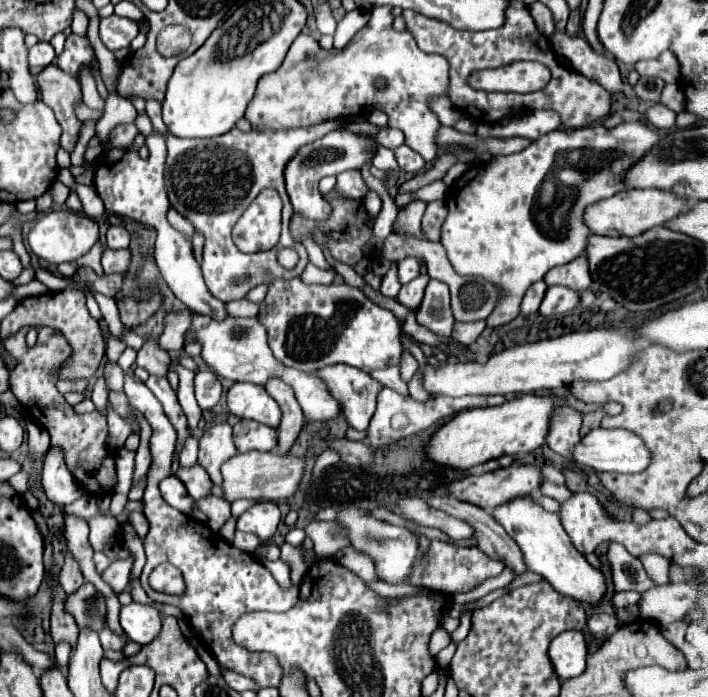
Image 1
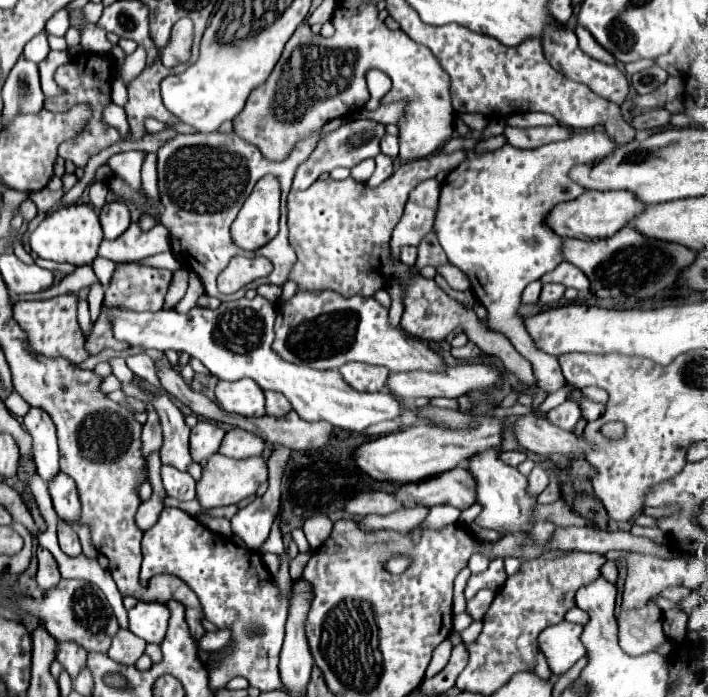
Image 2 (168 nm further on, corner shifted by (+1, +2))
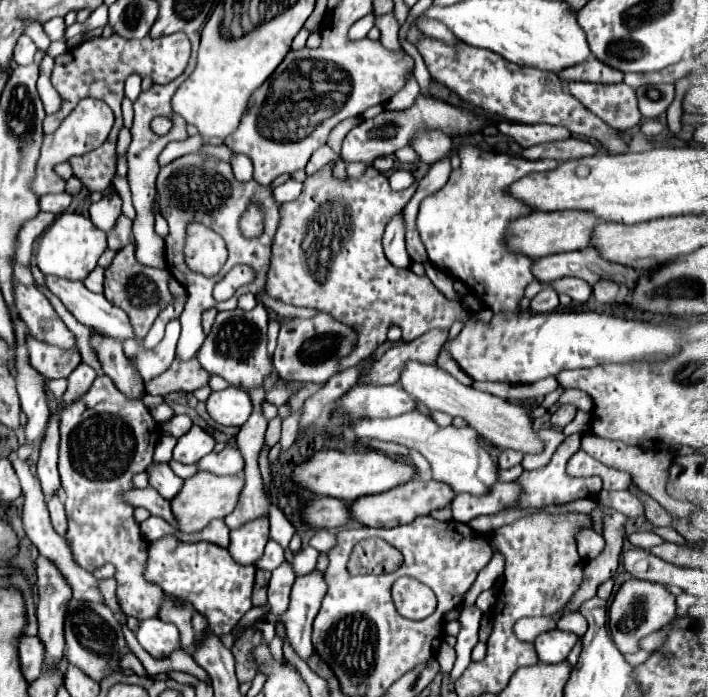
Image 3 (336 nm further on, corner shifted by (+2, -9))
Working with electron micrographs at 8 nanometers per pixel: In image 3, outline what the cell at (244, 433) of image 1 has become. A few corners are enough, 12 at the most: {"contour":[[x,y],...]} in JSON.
{"contour":[[238,449],[208,453],[198,471],[240,475],[244,459]]}

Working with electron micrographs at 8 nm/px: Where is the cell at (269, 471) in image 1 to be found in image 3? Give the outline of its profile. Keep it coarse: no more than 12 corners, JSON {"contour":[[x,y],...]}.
{"contour":[[198,471],[184,479],[172,517],[202,531],[236,507],[244,479]]}

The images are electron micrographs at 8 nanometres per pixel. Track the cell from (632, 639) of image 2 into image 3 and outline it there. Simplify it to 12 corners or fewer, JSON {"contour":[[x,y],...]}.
{"contour":[[628,579],[610,605],[622,653],[676,615],[662,583]]}

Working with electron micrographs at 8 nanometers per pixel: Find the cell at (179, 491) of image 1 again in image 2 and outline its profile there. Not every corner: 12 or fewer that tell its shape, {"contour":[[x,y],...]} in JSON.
{"contour":[[161,466],[167,496],[195,500],[195,480],[173,466]]}

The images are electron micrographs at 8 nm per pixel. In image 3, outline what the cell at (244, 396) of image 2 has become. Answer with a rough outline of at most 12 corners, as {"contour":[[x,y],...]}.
{"contour":[[230,385],[206,399],[216,423],[242,427],[252,413],[246,391]]}

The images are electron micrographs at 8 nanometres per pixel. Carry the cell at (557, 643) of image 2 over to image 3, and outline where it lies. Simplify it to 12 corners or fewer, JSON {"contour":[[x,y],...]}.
{"contour":[[552,629],[534,641],[542,663],[560,663],[578,637]]}

